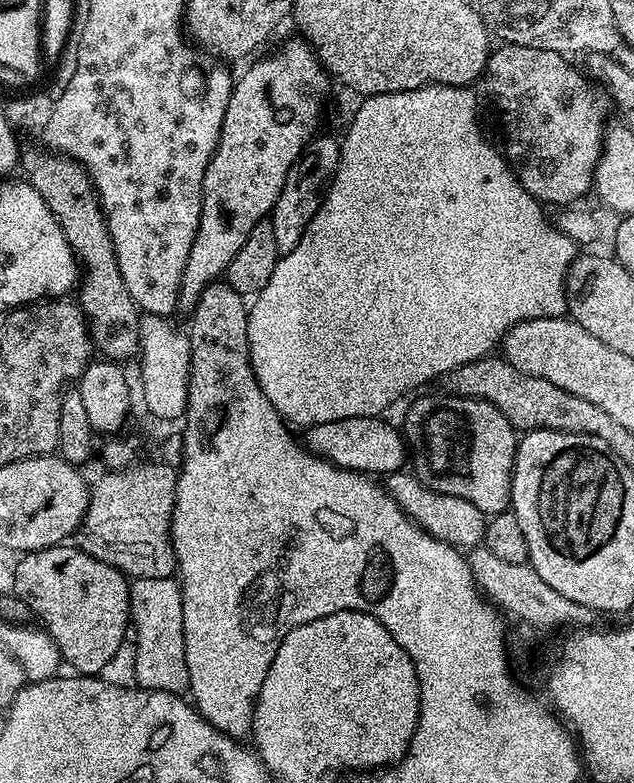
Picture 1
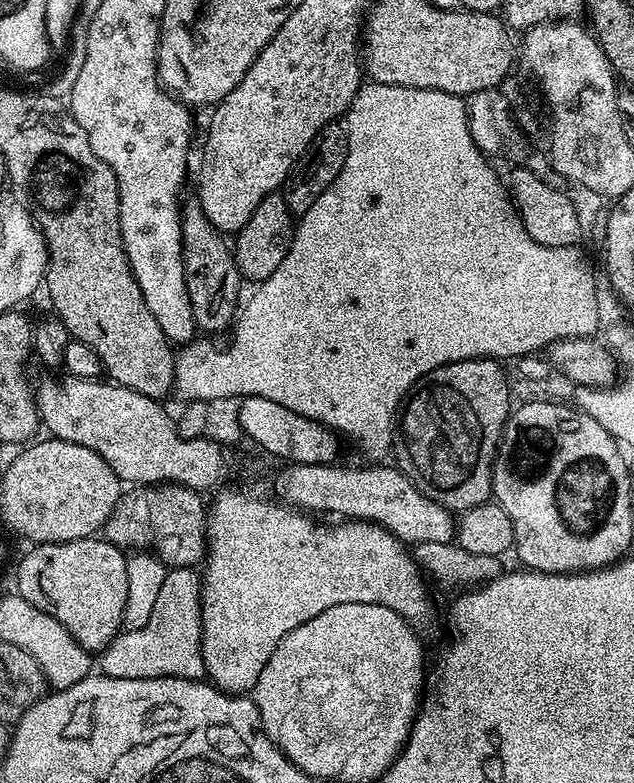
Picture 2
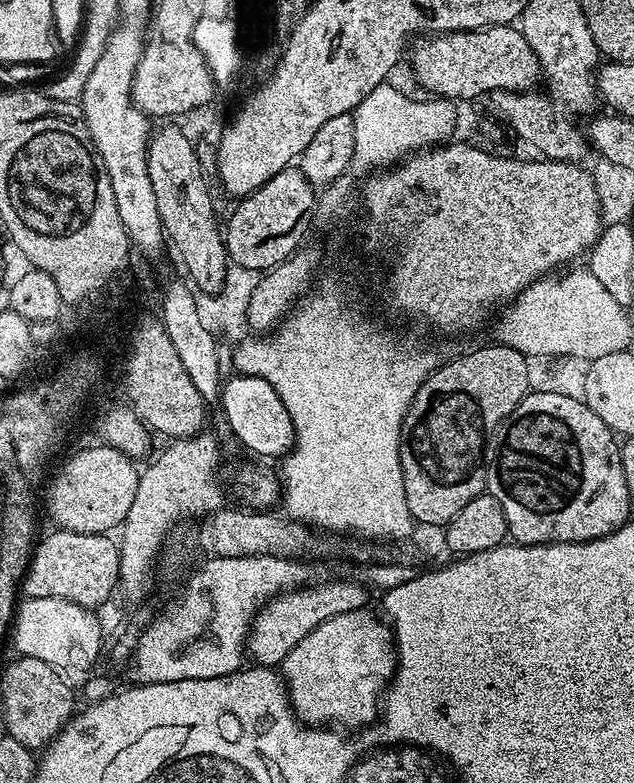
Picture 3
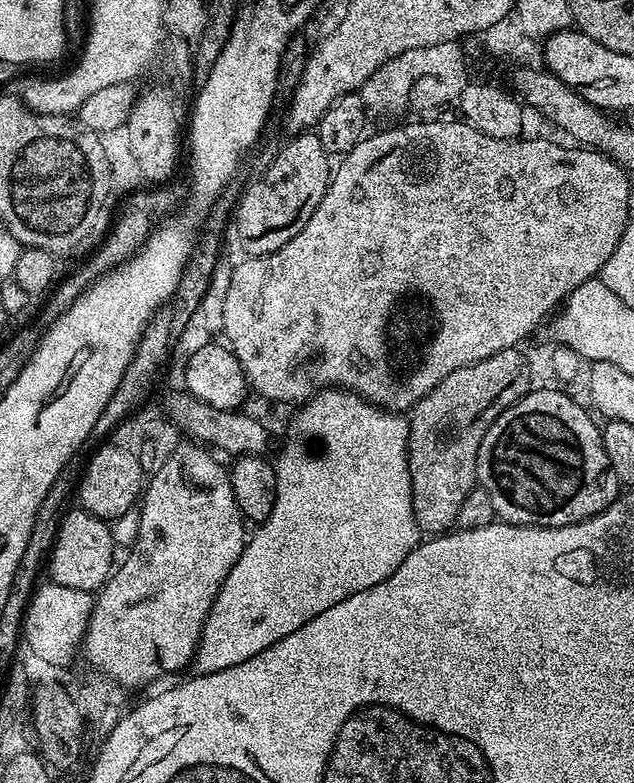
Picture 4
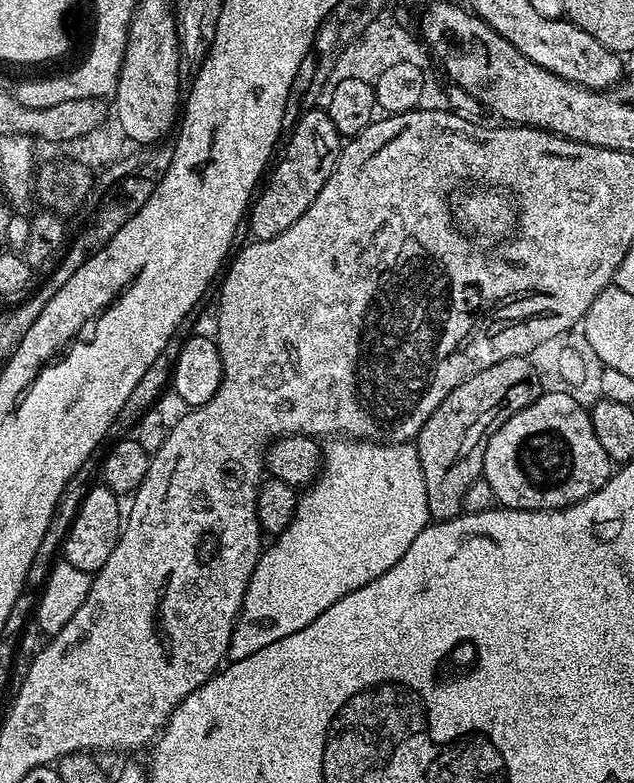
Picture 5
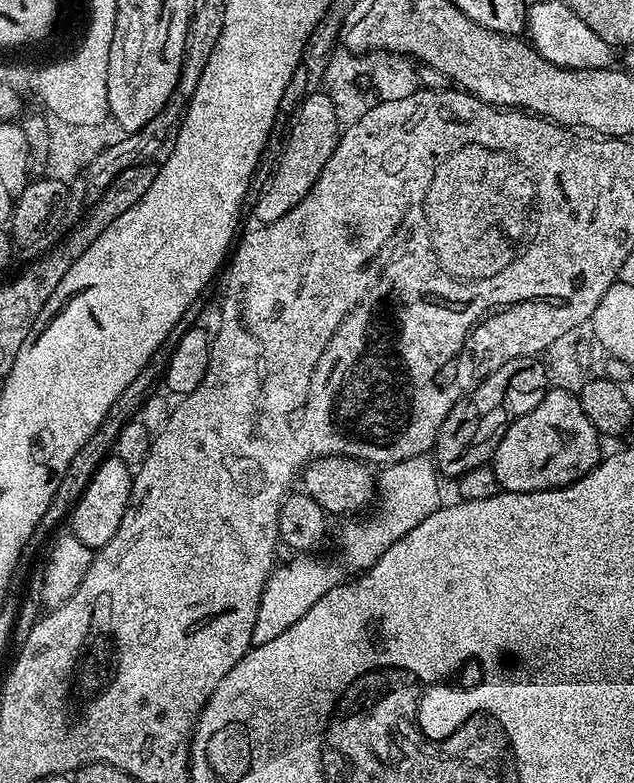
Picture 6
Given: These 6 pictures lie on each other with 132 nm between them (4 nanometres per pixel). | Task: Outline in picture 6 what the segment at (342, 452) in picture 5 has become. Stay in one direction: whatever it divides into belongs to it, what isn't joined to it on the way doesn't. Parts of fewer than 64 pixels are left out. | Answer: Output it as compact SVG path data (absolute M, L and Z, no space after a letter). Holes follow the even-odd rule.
M423 455L406 458L402 462L394 462L379 469L378 496L379 499L384 499L380 504L380 509L377 512L369 511L367 515L360 518L365 518L365 520L360 520L357 524L348 524L340 532L340 552L344 555L344 564L346 567L356 568L355 570L372 568L382 558L382 554L386 554L386 550L390 550L390 546L394 546L394 542L398 542L398 538L410 534L410 530L414 530L414 526L418 526L418 522L422 522L422 518L430 518L430 514L434 514L441 508L440 483L442 483L442 480L436 474L433 474L428 480L428 464L430 468L429 457ZM300 554L289 562L281 563L273 567L272 575L264 583L264 593L258 606L258 614L254 618L254 634L252 635L253 645L265 644L278 638L285 630L290 630L314 602L322 598L329 590L336 587L345 579L344 572L336 564L331 564L328 560L315 560L315 555Z

